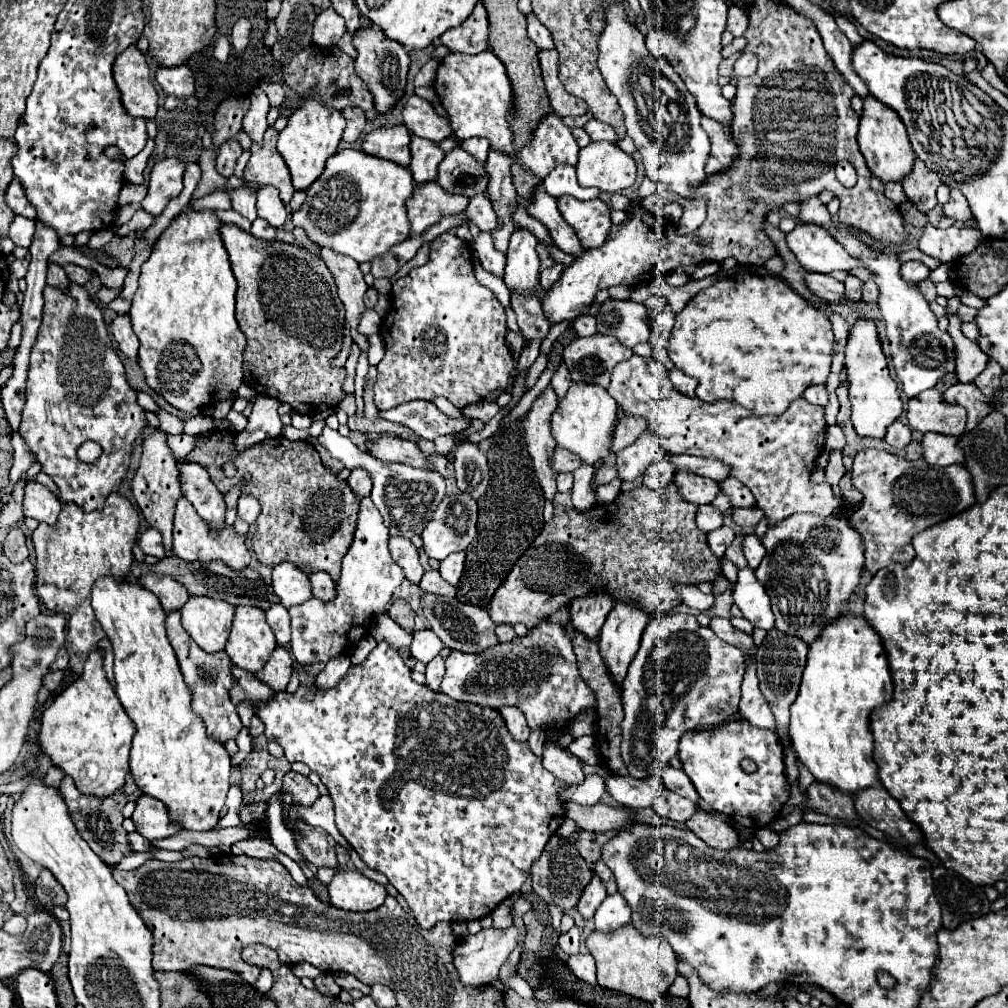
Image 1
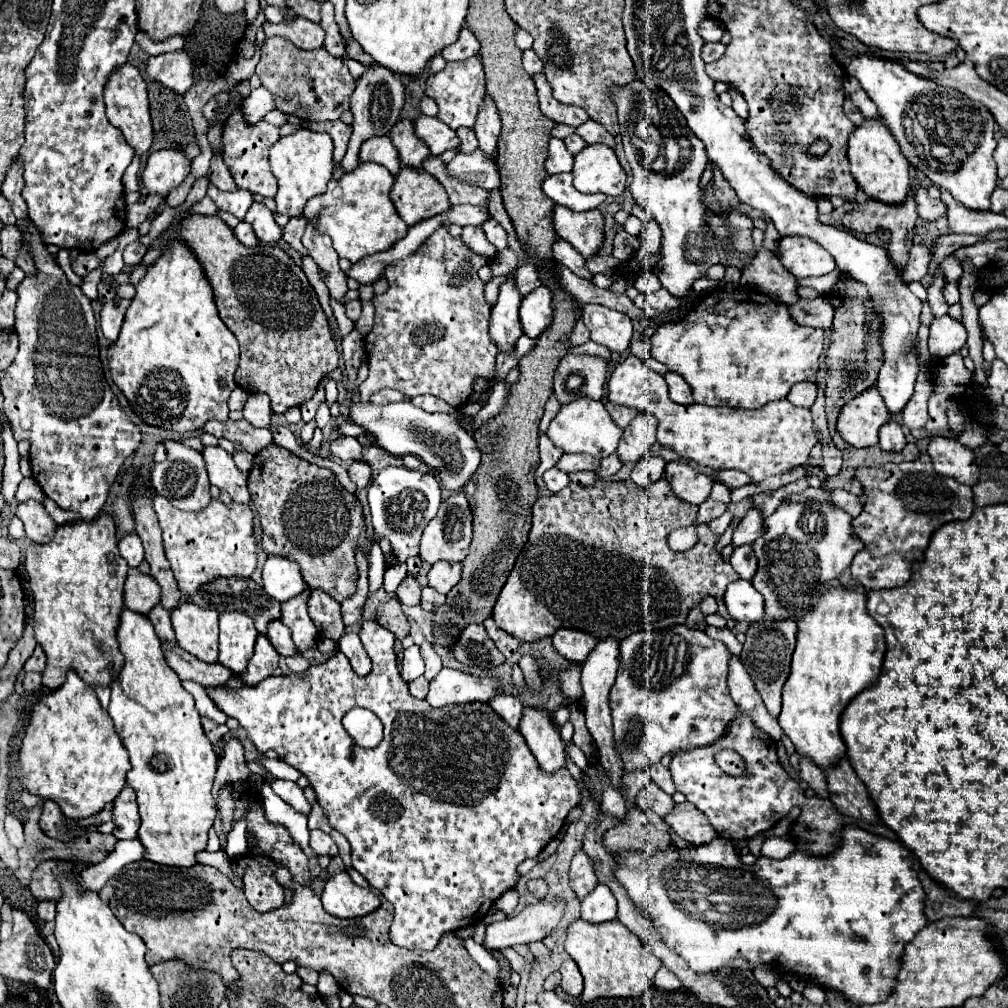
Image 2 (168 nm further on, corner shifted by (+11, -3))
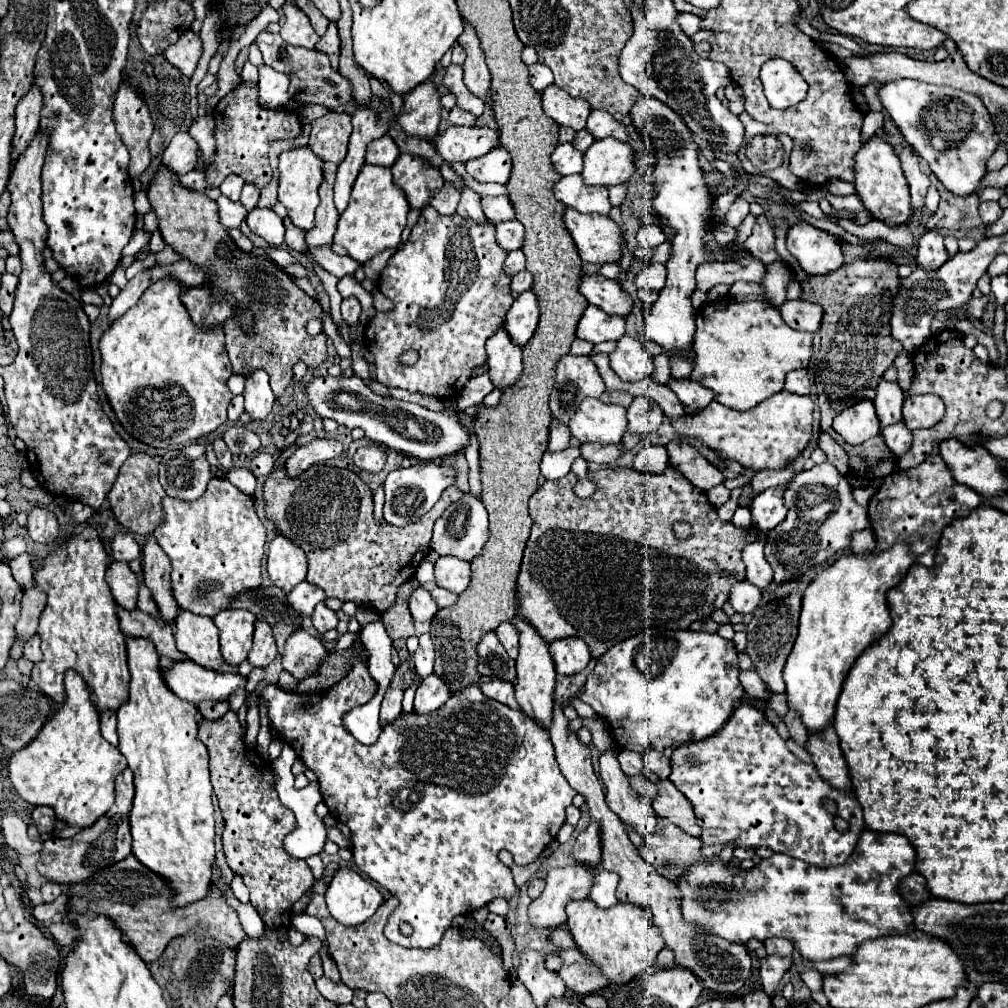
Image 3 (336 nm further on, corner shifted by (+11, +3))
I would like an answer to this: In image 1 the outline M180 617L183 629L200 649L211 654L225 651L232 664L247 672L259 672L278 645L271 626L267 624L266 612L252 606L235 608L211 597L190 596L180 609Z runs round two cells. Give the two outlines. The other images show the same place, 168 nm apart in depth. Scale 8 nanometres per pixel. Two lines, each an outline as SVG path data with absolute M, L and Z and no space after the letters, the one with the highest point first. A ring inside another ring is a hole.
M190 596L180 609L181 625L200 649L220 653L227 646L235 609L225 601Z
M252 606L235 609L225 653L236 667L257 673L267 663L277 640L267 624L266 612Z

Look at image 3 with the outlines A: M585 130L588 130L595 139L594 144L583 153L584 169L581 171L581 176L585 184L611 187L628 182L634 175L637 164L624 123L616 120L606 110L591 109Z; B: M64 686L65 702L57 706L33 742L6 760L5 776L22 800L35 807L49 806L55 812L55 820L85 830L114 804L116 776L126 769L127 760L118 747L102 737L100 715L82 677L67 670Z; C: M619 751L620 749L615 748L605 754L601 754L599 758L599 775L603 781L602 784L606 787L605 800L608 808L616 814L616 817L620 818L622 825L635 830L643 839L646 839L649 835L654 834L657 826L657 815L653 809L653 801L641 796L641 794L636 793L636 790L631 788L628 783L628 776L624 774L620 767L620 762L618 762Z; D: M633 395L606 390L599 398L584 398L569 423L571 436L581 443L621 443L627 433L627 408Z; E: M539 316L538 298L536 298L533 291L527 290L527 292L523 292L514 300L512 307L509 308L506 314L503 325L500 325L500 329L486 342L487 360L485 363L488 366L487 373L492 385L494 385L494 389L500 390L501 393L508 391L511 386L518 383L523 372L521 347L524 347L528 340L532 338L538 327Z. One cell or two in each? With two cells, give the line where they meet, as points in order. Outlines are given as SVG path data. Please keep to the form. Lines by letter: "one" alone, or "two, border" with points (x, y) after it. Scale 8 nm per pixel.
A: two, border (595, 140), (610, 136), (628, 142)
B: one
C: one
D: two, border (599, 398), (605, 403), (615, 403), (626, 408)
E: two, border (503, 324), (503, 329), (507, 335), (517, 345), (521, 346)

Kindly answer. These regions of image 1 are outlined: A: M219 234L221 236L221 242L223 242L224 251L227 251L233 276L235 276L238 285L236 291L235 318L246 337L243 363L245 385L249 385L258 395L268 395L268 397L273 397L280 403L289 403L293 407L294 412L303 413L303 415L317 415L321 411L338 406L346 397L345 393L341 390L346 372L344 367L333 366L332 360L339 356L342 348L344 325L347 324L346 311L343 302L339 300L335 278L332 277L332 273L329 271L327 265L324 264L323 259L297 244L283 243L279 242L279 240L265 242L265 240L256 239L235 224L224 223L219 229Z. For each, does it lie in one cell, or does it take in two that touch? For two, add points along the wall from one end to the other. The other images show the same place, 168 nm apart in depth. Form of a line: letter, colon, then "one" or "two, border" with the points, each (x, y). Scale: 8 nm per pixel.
A: one

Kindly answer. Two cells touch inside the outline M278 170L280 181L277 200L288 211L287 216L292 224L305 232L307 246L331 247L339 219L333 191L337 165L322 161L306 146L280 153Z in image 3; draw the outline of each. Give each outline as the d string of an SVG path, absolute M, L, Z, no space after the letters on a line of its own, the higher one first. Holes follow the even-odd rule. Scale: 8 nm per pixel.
M309 146L297 147L280 153L278 164L280 181L277 200L288 211L287 216L292 220L292 224L303 232L313 230L313 227L315 227L315 212L321 202L318 189L323 178L322 165L323 161L312 152Z
M323 161L323 178L318 189L321 200L315 212L315 227L305 232L305 241L310 247L331 247L337 229L339 214L334 204L334 182L337 174L337 165Z

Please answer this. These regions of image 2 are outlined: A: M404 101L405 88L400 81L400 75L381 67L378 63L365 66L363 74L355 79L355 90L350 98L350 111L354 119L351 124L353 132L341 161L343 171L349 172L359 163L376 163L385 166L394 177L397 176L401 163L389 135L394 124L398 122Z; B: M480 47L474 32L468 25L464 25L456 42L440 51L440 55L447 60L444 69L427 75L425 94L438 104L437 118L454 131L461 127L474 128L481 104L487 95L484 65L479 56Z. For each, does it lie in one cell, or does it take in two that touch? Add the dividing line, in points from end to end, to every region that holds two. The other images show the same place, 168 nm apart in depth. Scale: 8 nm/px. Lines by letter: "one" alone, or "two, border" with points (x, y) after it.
A: two, border (388, 135), (369, 137), (359, 148), (359, 162)
B: two, border (478, 55), (463, 60), (447, 61)

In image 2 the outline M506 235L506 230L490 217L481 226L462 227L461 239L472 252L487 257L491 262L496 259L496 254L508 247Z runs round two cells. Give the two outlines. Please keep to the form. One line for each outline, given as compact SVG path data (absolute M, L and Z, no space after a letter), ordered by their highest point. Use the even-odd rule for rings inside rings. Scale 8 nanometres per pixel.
M490 217L486 219L481 225L481 229L486 239L488 239L488 242L493 244L493 247L495 247L499 253L508 247L507 232L494 218Z
M469 225L462 227L461 239L464 241L464 245L471 249L472 252L487 257L490 262L496 259L496 254L499 254L493 244L490 244L486 239L481 226Z

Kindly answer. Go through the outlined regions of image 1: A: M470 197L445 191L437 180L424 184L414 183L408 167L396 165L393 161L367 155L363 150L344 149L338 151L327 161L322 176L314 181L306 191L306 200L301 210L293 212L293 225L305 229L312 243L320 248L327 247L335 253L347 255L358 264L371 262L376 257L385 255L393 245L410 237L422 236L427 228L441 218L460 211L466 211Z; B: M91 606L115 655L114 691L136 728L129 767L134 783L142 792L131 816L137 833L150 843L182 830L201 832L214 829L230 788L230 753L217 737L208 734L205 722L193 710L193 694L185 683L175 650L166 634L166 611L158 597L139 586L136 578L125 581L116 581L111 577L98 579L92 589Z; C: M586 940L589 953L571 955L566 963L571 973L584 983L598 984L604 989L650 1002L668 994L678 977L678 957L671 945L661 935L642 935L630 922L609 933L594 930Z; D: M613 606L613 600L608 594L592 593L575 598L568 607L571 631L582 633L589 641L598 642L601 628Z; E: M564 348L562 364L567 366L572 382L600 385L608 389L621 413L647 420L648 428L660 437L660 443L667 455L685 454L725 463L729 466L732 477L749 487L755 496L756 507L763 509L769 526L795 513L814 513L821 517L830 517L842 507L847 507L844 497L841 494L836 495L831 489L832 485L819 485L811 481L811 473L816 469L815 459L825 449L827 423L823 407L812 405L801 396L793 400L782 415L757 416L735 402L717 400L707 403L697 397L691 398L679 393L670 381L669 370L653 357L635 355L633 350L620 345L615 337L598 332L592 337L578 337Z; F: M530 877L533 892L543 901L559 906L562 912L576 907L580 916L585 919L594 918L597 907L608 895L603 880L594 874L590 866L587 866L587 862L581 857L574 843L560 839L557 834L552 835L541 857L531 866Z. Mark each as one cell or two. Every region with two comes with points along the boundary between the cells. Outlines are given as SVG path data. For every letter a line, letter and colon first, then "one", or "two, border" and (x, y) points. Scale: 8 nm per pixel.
A: two, border (416, 184), (412, 188), (413, 192), (405, 202), (410, 235)
B: two, border (142, 794), (156, 798), (166, 809), (167, 818), (182, 829)
C: two, border (589, 952), (595, 964), (596, 983)
D: one
E: two, border (633, 353), (613, 369), (608, 388)
F: two, border (594, 874), (582, 889), (576, 906)

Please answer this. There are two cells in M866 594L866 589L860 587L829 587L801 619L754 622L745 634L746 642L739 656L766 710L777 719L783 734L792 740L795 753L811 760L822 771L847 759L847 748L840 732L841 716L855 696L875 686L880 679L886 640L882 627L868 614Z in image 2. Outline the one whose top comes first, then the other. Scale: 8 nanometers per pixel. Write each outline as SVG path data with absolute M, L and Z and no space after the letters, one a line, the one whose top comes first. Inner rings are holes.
M829 587L811 611L797 619L796 645L777 722L783 734L792 740L795 753L811 760L822 771L847 759L840 732L841 716L855 696L880 679L886 640L882 627L868 614L866 594L866 589L860 587Z
M797 619L787 620L759 620L750 624L746 632L746 642L739 658L743 667L748 671L750 679L768 713L778 719L781 714L781 694L784 683L790 674L791 658L794 653L797 639Z

